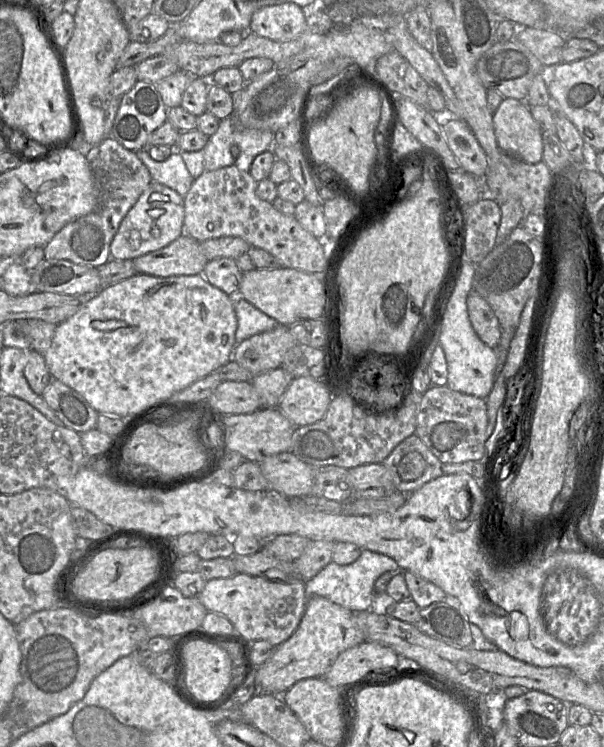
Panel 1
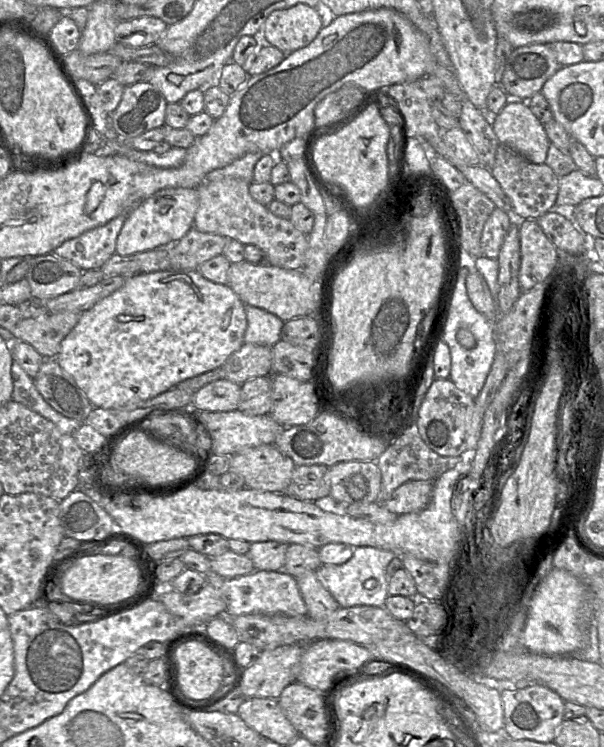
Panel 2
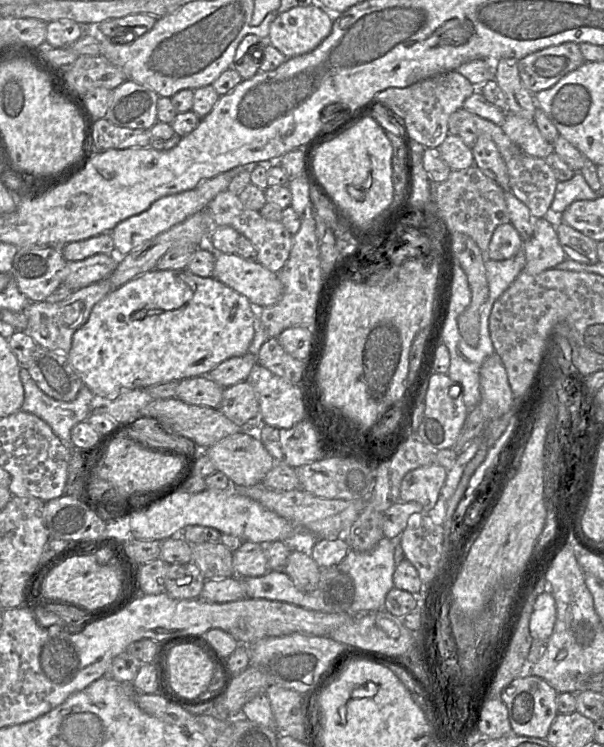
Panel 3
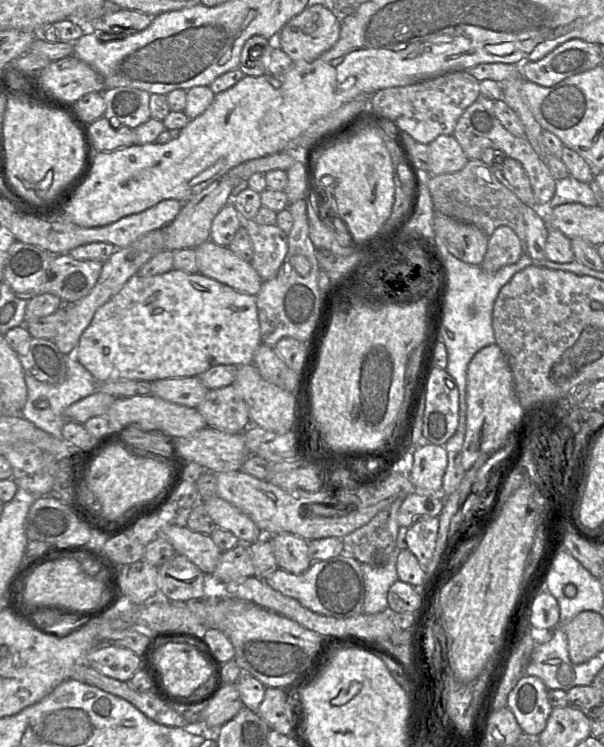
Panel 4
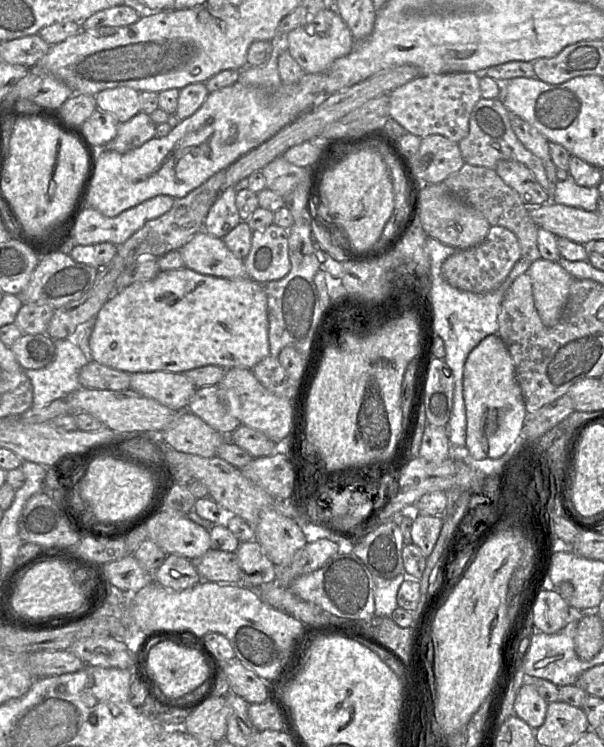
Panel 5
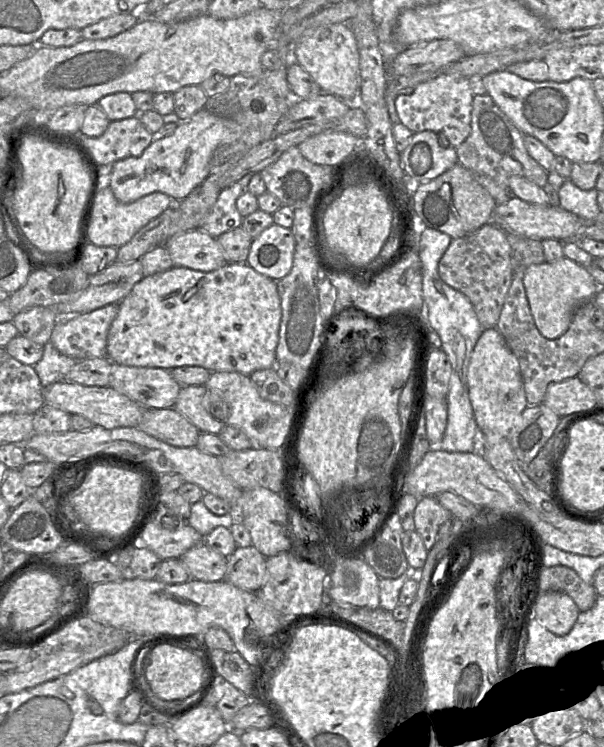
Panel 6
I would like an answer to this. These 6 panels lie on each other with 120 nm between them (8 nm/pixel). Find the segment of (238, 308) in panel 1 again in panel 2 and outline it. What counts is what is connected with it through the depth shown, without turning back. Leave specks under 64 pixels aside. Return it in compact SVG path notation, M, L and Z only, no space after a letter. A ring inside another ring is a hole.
M244 305L247 328L244 343L272 347L281 339L284 322L277 316L254 306Z

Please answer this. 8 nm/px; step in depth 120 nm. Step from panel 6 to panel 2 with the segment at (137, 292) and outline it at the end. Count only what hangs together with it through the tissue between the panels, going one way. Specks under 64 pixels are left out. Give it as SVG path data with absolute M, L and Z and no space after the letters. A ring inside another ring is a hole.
M170 269L136 273L126 276L126 281L121 288L81 314L78 323L61 341L60 350L55 359L64 371L74 378L78 387L86 394L93 408L116 409L128 404L143 402L176 387L182 381L221 367L228 357L244 343L243 337L247 328L244 305L245 303L228 285L206 279L197 269Z

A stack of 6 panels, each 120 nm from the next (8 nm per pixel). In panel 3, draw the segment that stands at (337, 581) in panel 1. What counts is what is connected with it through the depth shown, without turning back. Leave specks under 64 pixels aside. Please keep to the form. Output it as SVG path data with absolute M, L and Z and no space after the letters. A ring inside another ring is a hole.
M400 534L392 539L383 537L369 551L357 552L350 549L346 557L337 565L338 569L348 574L354 583L354 598L349 607L349 611L352 614L385 610L386 595L394 587L393 574L396 568L394 552L396 544L400 544Z

